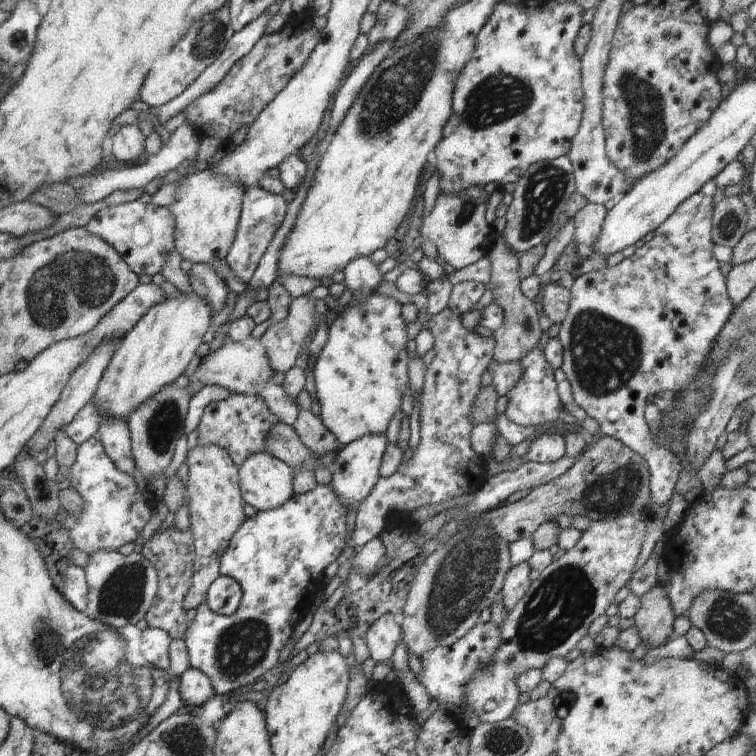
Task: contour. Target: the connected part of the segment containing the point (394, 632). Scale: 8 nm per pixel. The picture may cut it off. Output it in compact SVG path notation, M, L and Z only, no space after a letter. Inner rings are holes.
M389 613L384 614L364 635L369 658L377 664L388 664L401 638L402 632L398 618Z

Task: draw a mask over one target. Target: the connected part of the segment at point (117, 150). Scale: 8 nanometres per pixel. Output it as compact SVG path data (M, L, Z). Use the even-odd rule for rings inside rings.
M137 122L120 126L113 137L112 154L122 163L136 163L145 157L145 137Z

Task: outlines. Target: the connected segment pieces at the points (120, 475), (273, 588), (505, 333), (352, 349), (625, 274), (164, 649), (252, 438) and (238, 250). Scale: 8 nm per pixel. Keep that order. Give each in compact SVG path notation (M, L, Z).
M90 438L83 444L77 446L77 458L70 469L68 478L70 480L70 490L76 490L82 497L83 510L79 517L73 518L69 524L68 536L69 545L78 548L80 551L92 554L94 550L116 550L128 542L133 543L140 536L140 533L150 520L155 508L156 500L145 499L139 490L136 481L130 474L124 474L122 470L116 468L116 464L106 456L106 450L98 439Z
M317 484L314 490L310 490L310 492L306 492L306 494L294 493L293 496L290 496L290 500L288 500L286 504L282 504L282 506L278 506L278 508L272 508L272 510L268 511L260 510L256 512L254 516L245 518L244 522L240 524L240 528L234 532L228 549L224 552L222 558L220 558L218 572L220 575L234 578L234 580L240 584L243 596L239 610L236 610L232 615L218 615L216 612L212 612L212 610L206 605L206 602L204 602L201 606L198 606L194 622L190 624L190 627L186 630L183 637L186 649L188 650L189 667L204 672L204 674L210 678L210 684L212 684L212 688L214 688L215 695L232 695L236 689L242 689L242 686L253 684L257 679L261 680L263 674L268 672L271 668L274 668L274 666L280 662L280 652L288 643L297 624L309 614L311 605L313 604L317 593L326 588L328 582L323 576L324 570L326 570L334 560L338 559L341 552L346 547L345 535L347 534L347 509L342 506L342 502L340 502L336 496L338 496L338 494L334 494L334 488L332 488L331 484Z
M499 233L499 236L487 255L491 264L491 278L487 289L492 291L493 303L498 304L503 312L502 325L492 335L494 338L493 360L495 362L518 362L539 344L543 331L540 328L540 315L536 304L521 292L522 279L518 273L521 256L516 255L506 246L503 233Z
M376 292L372 296L368 296L368 300L362 302L362 304L348 304L343 309L339 309L338 313L334 316L334 322L330 324L328 341L324 345L324 348L322 348L320 356L318 356L312 377L316 381L316 393L318 404L320 404L319 420L326 426L327 430L330 430L334 434L336 441L345 446L359 440L366 434L385 434L392 417L396 414L396 410L402 405L404 392L406 392L406 388L409 386L407 346L410 340L410 337L407 335L406 322L402 318L402 312L403 306L395 298L382 296Z
M714 178L708 180L654 230L654 238L638 248L632 257L622 260L617 266L606 266L576 278L568 290L569 308L557 336L564 348L561 369L572 385L574 402L600 424L602 436L624 442L646 460L651 475L651 499L657 508L664 506L666 510L666 503L674 494L682 468L679 458L670 448L654 442L644 415L648 401L658 392L680 392L696 376L704 358L712 350L716 336L734 310L727 294L725 277L720 271L720 262L712 254L716 246L712 242L712 216L717 188Z
M148 626L142 632L142 644L140 644L140 652L142 656L152 664L152 667L169 671L170 656L169 647L171 644L168 632L158 628Z
M234 393L226 400L212 402L204 408L200 425L197 427L197 444L218 444L230 454L234 465L240 467L248 456L265 451L266 436L276 422L279 422L278 418L270 412L260 395Z
M258 185L250 186L245 190L236 237L225 259L226 266L229 266L235 277L244 284L247 285L250 282L266 248L282 225L282 220L286 218L287 206L288 202L282 194L270 194L270 192L259 188Z

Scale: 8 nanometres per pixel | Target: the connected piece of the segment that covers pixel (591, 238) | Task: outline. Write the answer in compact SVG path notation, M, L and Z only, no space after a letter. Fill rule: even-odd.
M588 203L572 219L575 226L573 239L576 241L576 253L580 262L590 259L594 254L594 244L598 240L606 214L604 205Z

